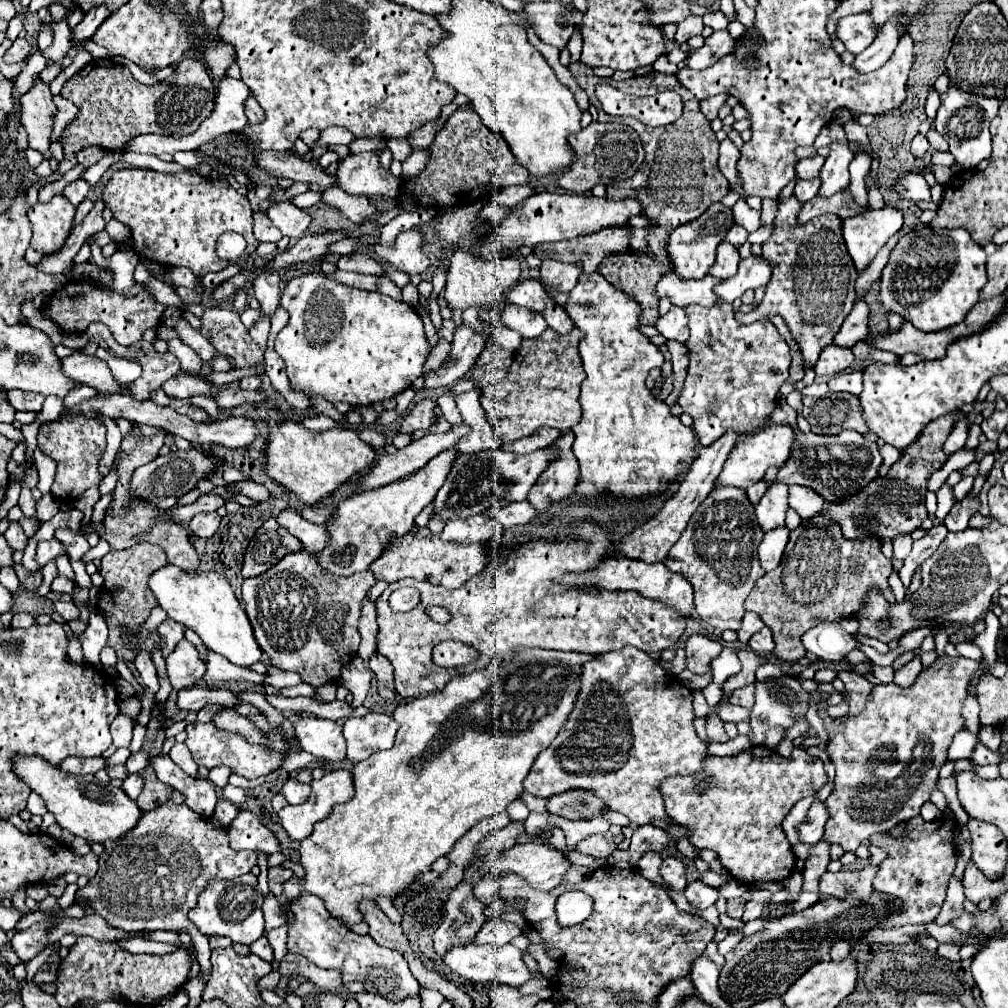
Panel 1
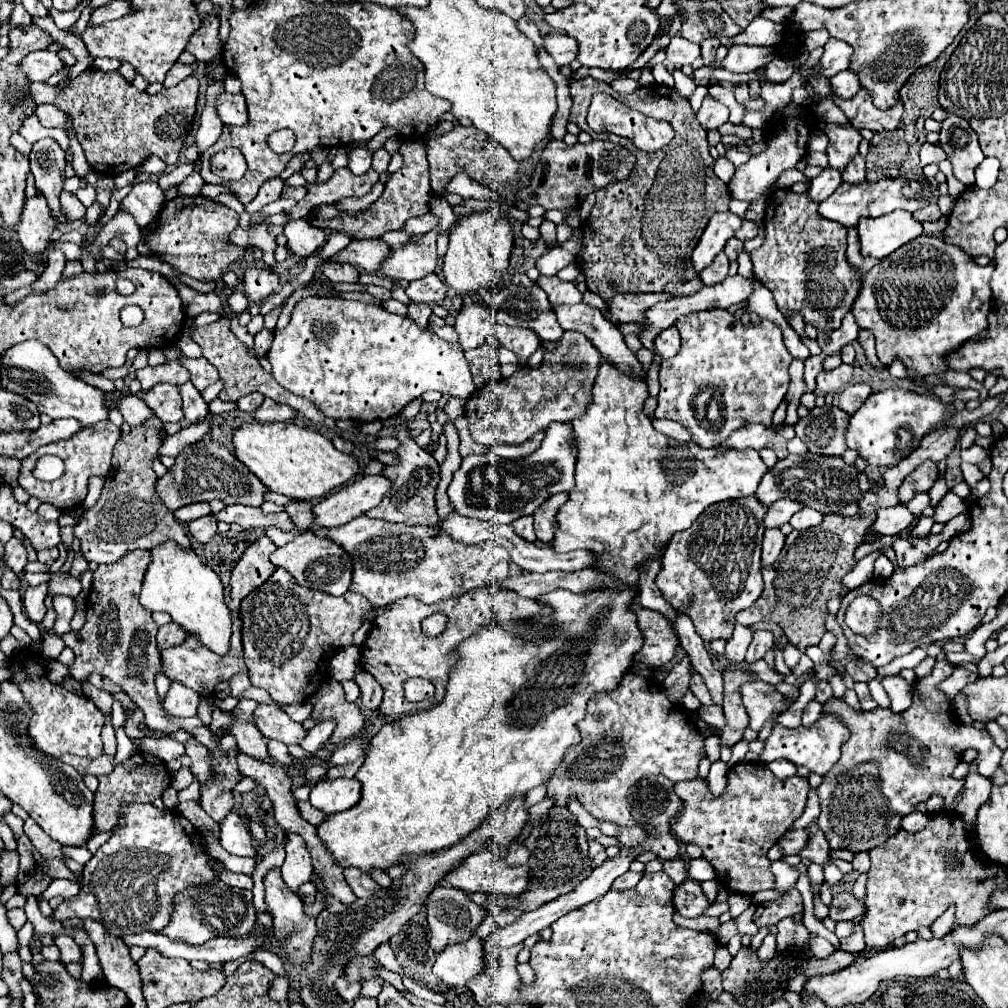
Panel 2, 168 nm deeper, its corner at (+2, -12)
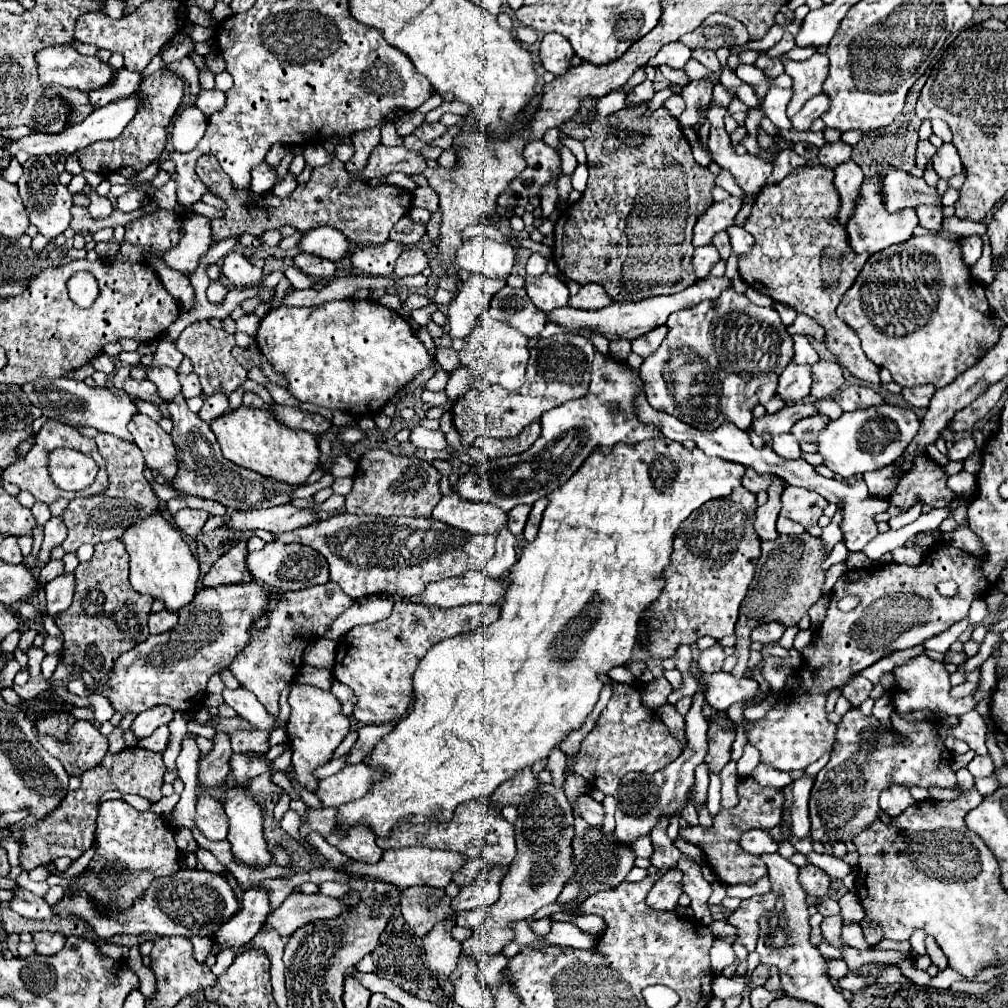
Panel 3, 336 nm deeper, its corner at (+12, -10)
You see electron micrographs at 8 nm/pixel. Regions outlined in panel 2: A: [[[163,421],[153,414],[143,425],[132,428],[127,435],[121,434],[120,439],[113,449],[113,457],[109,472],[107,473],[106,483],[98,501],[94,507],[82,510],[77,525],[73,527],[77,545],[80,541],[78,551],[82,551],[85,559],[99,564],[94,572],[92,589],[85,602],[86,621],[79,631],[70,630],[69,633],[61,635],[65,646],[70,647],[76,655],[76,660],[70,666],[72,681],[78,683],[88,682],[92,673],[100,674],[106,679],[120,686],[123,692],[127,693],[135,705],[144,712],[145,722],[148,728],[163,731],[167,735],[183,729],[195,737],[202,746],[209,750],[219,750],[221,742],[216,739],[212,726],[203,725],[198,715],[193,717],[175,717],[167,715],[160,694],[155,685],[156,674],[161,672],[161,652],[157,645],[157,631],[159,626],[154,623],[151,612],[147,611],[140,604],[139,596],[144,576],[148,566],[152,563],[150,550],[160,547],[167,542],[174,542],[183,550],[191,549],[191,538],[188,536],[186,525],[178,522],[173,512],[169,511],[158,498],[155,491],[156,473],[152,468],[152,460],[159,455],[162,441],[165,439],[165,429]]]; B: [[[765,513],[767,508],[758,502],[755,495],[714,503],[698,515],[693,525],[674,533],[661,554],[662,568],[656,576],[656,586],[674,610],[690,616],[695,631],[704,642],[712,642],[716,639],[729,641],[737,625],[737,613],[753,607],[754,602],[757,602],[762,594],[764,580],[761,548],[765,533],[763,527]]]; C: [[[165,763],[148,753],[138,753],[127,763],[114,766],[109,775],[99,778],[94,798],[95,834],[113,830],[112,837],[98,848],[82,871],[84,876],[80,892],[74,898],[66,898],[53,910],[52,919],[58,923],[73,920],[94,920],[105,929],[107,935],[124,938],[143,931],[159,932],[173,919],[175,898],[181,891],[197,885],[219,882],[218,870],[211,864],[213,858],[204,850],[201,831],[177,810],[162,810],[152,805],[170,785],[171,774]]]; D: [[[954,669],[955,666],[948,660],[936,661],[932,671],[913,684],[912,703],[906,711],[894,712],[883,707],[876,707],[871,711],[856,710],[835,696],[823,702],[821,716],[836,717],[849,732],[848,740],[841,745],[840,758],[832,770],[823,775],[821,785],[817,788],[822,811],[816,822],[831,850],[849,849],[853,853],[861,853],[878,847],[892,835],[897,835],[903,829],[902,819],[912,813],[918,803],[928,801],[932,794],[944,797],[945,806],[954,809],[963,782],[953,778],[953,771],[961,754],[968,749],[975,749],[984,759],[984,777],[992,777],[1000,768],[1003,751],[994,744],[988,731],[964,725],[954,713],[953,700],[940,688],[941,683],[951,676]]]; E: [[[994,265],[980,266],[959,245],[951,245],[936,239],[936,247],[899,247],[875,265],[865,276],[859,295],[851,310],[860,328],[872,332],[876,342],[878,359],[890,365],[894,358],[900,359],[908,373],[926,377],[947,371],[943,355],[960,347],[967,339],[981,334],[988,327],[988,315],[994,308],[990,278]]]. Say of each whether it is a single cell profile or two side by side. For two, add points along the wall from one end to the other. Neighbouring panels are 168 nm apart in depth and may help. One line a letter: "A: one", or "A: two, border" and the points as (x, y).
A: two, border (149, 550), (135, 549), (115, 562), (99, 564)
B: one
C: two, border (150, 804), (132, 801), (124, 803), (121, 806), (113, 829)
D: one
E: one

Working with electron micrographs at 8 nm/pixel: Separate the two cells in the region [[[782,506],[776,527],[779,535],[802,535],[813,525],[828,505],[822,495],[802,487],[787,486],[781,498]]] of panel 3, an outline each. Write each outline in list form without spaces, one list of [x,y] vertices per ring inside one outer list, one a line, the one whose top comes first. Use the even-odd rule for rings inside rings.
[[[787,486],[781,498],[782,506],[779,516],[797,522],[804,526],[807,532],[813,525],[818,524],[818,519],[828,505],[828,500],[822,495],[802,487]]]
[[[778,516],[776,527],[779,535],[802,535],[805,533],[804,526],[797,524],[797,522],[788,520],[784,516]]]

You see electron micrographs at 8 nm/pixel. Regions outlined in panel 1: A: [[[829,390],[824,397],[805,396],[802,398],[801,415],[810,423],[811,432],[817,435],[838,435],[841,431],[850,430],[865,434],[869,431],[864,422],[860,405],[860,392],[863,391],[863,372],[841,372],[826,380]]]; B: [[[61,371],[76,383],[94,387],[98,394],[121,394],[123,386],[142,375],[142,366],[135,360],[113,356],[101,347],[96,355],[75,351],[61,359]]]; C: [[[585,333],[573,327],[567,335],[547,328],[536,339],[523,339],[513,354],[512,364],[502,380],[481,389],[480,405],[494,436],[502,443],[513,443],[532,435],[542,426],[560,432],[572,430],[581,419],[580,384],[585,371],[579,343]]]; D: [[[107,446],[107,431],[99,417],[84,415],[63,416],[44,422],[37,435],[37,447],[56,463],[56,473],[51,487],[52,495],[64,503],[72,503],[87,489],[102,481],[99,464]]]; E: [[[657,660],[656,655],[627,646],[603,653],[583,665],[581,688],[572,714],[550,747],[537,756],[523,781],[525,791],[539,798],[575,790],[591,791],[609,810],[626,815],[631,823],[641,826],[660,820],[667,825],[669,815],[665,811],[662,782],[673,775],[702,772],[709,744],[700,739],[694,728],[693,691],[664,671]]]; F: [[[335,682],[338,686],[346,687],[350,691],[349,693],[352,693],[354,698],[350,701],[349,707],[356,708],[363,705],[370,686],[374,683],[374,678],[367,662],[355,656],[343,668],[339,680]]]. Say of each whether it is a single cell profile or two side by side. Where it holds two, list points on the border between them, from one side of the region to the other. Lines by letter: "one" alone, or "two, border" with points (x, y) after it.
A: two, border (830, 391), (846, 391), (858, 396)
B: two, border (96, 355), (107, 364), (111, 374), (124, 384)
C: one
D: one
E: one
F: one

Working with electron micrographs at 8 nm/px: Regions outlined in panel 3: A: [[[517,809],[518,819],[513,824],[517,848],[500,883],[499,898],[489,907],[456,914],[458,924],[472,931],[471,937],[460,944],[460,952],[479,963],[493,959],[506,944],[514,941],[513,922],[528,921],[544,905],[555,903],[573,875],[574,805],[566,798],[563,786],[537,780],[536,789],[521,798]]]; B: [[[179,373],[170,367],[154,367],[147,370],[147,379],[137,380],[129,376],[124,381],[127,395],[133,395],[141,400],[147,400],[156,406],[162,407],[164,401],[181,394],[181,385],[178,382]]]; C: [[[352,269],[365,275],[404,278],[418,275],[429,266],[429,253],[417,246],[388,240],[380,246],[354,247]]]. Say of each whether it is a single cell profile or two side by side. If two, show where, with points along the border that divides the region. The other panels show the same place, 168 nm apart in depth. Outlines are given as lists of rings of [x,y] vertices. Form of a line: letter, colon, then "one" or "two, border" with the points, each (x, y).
A: one
B: two, border (147, 377), (156, 389), (164, 400)
C: two, border (407, 246), (396, 258), (393, 267), (394, 274)

